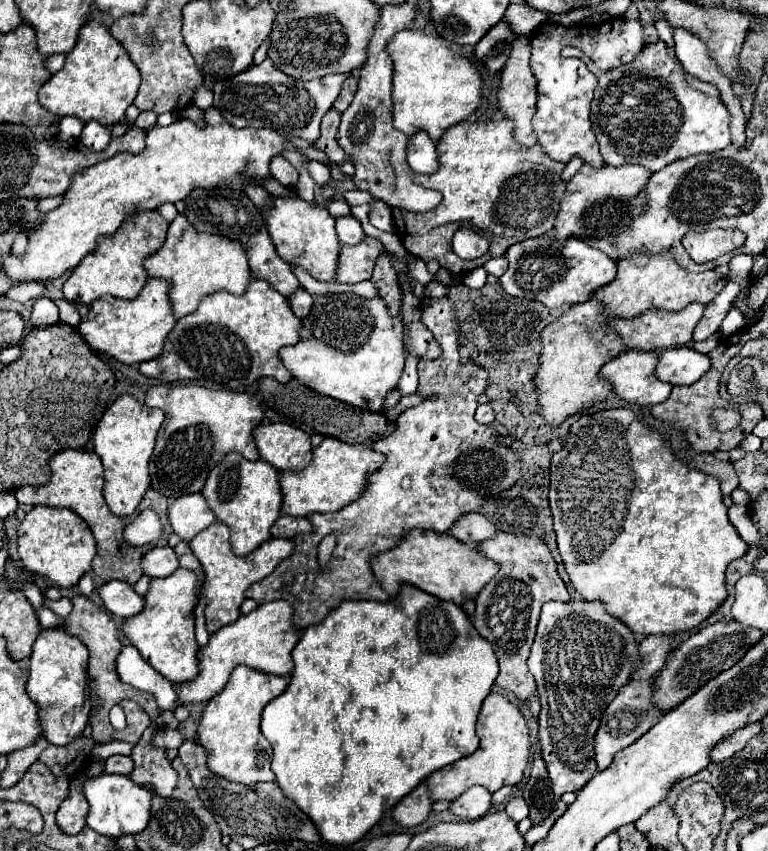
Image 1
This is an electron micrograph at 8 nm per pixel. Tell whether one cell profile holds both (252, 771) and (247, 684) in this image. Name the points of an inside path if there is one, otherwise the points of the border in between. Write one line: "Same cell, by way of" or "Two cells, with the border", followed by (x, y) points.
Same cell, by way of (248, 774)

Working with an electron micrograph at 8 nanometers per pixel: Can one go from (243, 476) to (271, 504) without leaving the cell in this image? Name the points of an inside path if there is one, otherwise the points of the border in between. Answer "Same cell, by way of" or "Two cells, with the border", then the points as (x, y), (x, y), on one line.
Same cell, by way of (273, 503)

